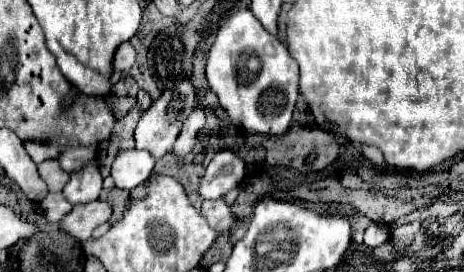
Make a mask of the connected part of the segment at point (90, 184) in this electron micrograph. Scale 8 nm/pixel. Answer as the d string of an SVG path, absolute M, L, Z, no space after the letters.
M91 163L89 167L85 167L85 171L71 173L71 179L65 185L63 195L71 205L85 205L99 199L101 185L103 185L103 179L97 171L97 165Z

